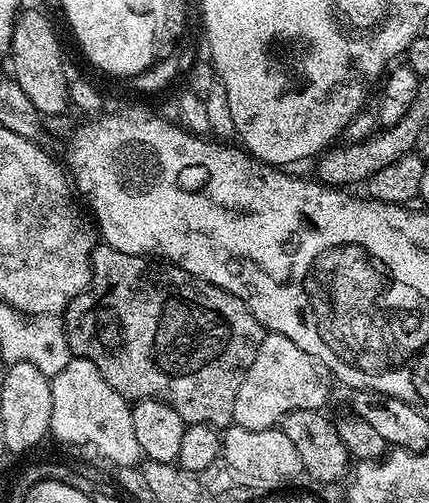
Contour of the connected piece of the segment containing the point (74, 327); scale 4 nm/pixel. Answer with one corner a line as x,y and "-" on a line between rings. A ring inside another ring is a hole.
104,245
94,247
89,288
71,300
63,312
63,322
72,354
91,361
103,373
103,381
126,401
158,399
171,405
186,425
209,423
218,429
233,423
235,395
267,334
251,309
231,292
187,273
182,267
158,265
144,255
121,253

